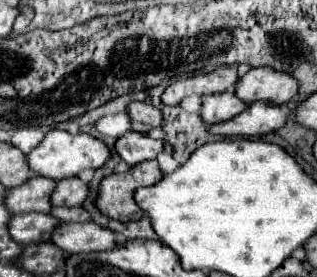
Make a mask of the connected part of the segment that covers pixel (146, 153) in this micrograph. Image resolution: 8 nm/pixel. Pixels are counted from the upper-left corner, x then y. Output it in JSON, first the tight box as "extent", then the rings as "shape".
{"extent":[115,131,173,167],"shape":[[[131,131],[129,135],[117,139],[115,149],[121,159],[131,167],[147,159],[157,159],[159,153],[173,153],[173,147],[169,143],[163,143],[161,139],[151,139],[149,135],[143,135],[139,131]]]}

